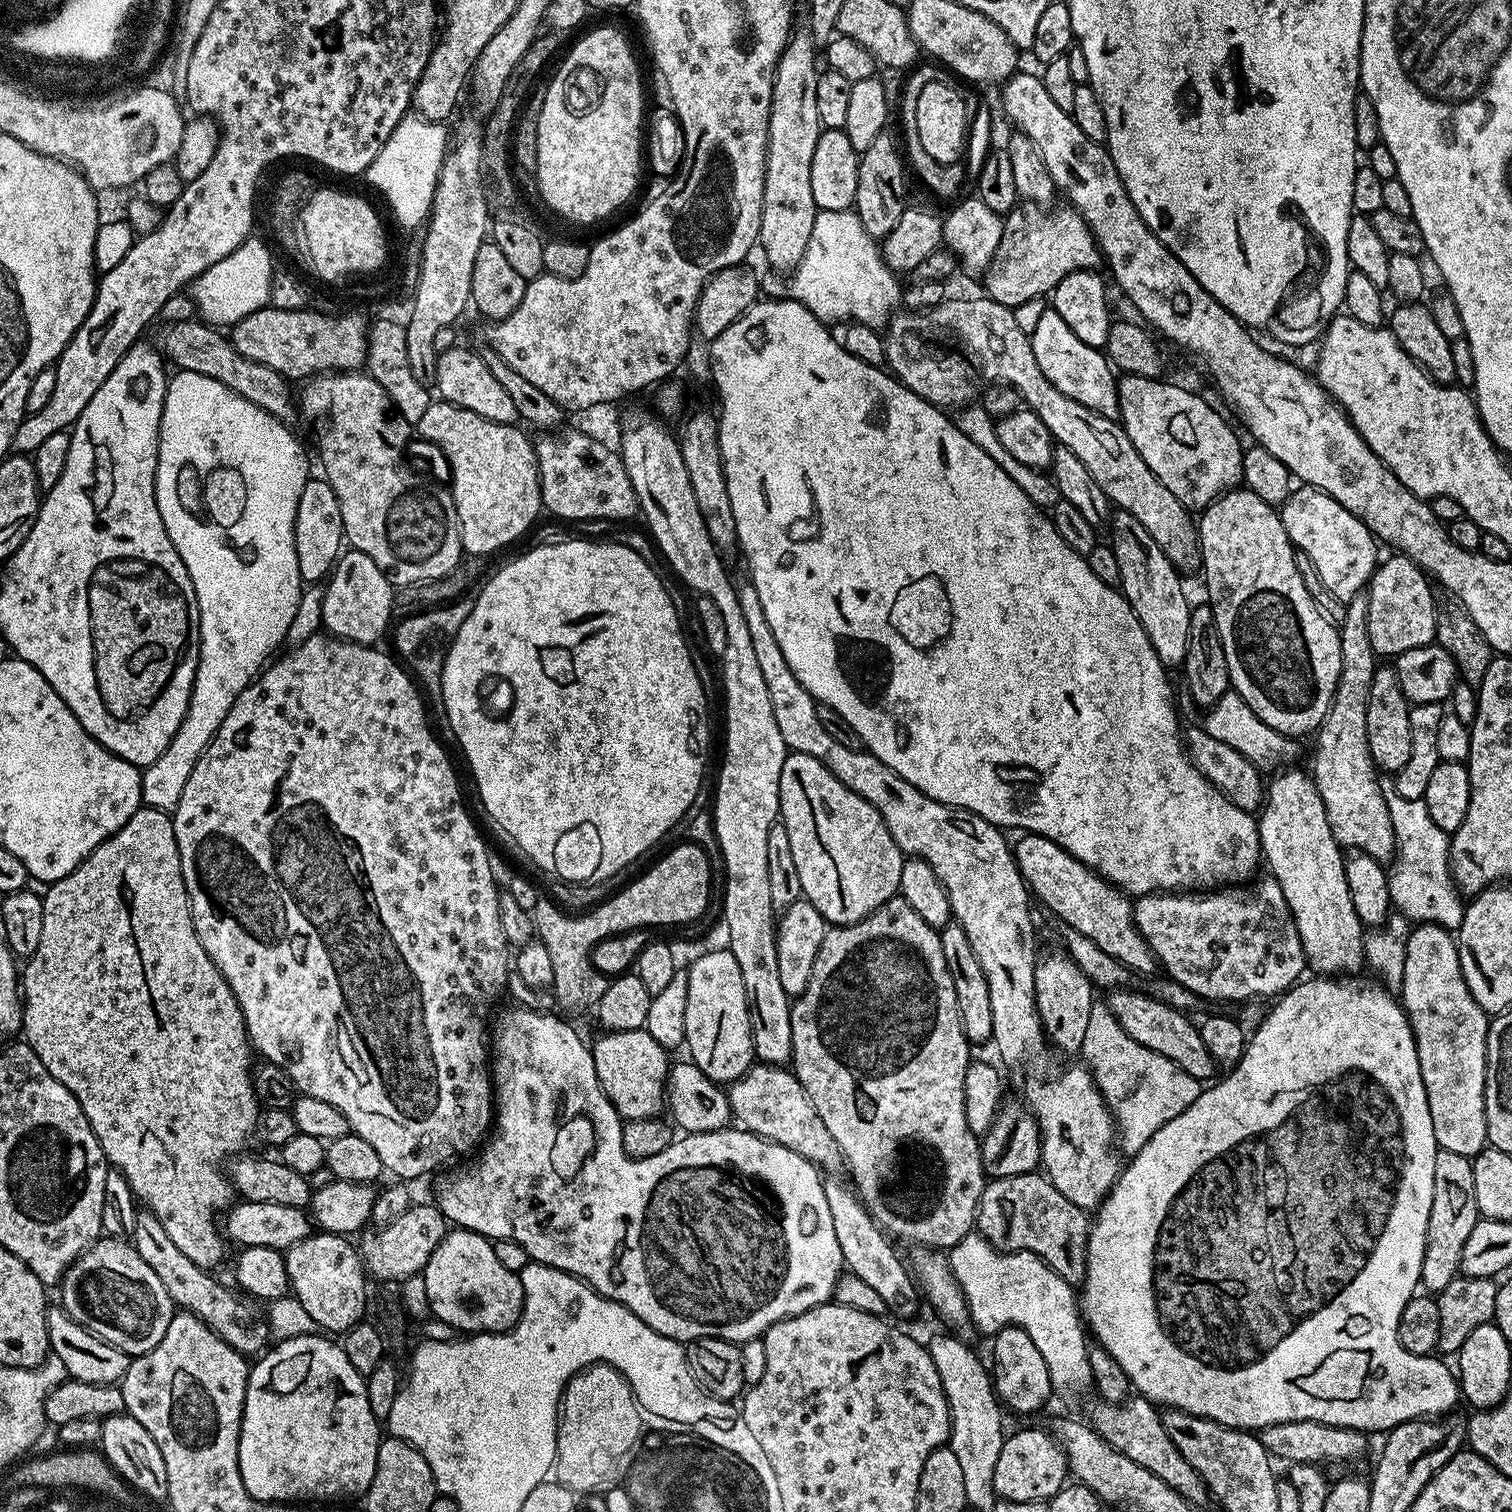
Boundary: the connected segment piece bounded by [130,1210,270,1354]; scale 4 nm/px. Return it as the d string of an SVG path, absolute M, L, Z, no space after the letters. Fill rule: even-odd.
M147 1210L137 1211L136 1225L130 1243L138 1250L142 1262L146 1262L146 1266L150 1266L150 1270L158 1274L162 1286L166 1286L166 1294L170 1294L177 1309L193 1312L203 1324L207 1324L210 1330L217 1332L236 1352L260 1354L265 1351L270 1340L265 1317L261 1313L259 1316L247 1304L249 1303L247 1299L241 1298L235 1291L232 1293L226 1285L219 1284L212 1277L211 1271L199 1268L194 1262L190 1262L190 1258L186 1258L186 1254L182 1254L182 1250L174 1246L170 1234L162 1230L162 1222L158 1222L156 1215Z

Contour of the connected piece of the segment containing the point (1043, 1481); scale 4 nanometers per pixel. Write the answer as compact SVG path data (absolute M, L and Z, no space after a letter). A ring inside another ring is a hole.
M1024 1428L1013 1436L1011 1433L1005 1439L1002 1454L998 1454L998 1462L994 1465L992 1489L1001 1500L1047 1502L1060 1493L1069 1476L1068 1459L1051 1431L1044 1429L1043 1432L1040 1428Z

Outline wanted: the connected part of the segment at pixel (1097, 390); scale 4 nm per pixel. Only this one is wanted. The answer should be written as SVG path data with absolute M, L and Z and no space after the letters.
M1050 306L1045 307L1042 319L1030 334L1034 358L1038 358L1038 366L1048 381L1066 398L1074 398L1082 406L1102 414L1106 418L1116 420L1120 415L1118 402L1117 373L1114 371L1107 355L1101 349L1086 346L1066 322L1062 322L1062 314L1055 312Z

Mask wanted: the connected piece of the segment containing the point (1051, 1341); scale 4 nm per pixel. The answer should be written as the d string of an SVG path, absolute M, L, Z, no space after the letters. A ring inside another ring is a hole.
M975 1230L968 1232L966 1238L962 1238L952 1248L947 1249L946 1255L954 1278L959 1282L962 1294L968 1303L975 1331L995 1334L1005 1326L1024 1328L1026 1334L1033 1340L1034 1346L1038 1346L1038 1354L1046 1358L1052 1391L1057 1397L1059 1395L1080 1396L1084 1391L1092 1388L1092 1375L1088 1361L1090 1340L1082 1323L1078 1296L1073 1285L1066 1283L1047 1262L1035 1256L1034 1253L1000 1252Z

